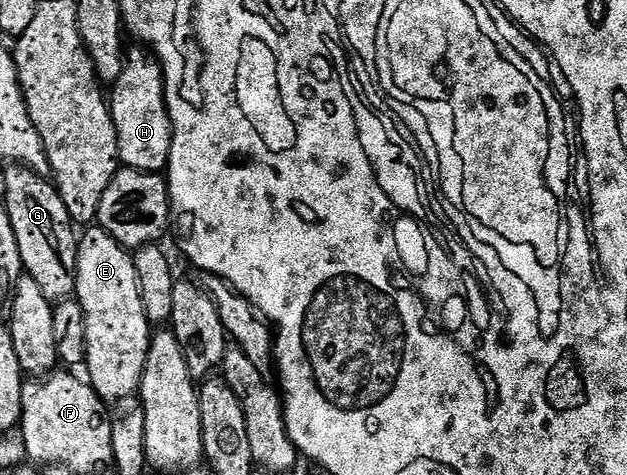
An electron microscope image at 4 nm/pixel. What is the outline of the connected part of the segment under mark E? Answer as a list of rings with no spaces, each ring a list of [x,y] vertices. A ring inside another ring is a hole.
[[[90,227],[81,234],[78,243],[78,288],[76,300],[82,305],[86,316],[88,347],[86,348],[85,372],[90,372],[88,383],[107,403],[125,403],[141,390],[144,363],[148,359],[148,347],[152,326],[140,299],[140,283],[136,275],[133,256],[108,231],[101,227]]]

